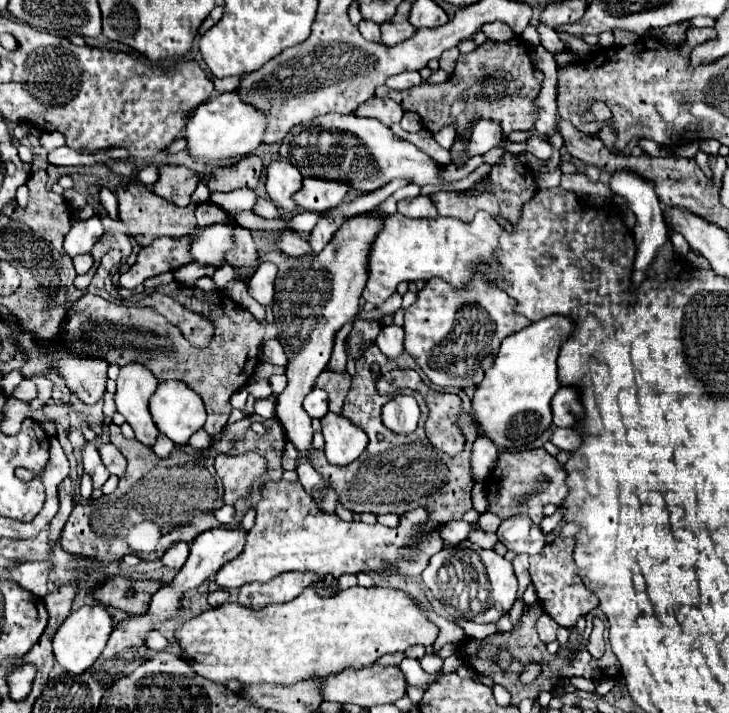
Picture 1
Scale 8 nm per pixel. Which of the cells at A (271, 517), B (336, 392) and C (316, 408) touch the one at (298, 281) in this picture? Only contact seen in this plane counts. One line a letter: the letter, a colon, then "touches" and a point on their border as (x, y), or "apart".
A: touches (313, 500)
B: touches (319, 375)
C: touches (303, 406)

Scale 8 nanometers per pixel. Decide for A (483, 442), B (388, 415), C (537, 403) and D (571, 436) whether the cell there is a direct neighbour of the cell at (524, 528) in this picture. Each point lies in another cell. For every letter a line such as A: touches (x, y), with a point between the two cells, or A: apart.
A: apart
B: apart
C: apart
D: apart

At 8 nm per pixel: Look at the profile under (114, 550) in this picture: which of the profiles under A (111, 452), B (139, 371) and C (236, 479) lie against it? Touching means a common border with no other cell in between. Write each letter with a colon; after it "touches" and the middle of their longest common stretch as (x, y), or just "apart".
A: touches (123, 455)
B: touches (142, 443)
C: touches (218, 479)

